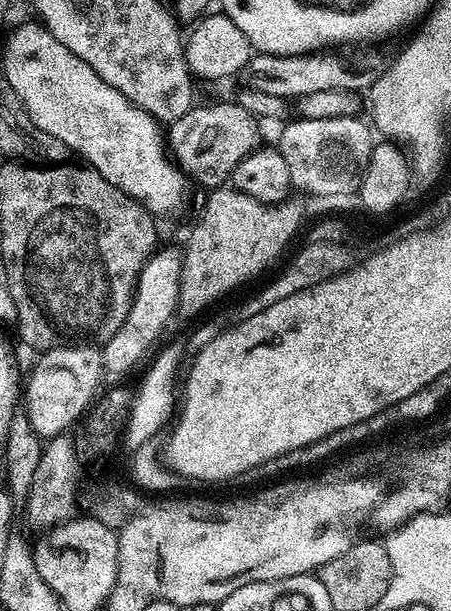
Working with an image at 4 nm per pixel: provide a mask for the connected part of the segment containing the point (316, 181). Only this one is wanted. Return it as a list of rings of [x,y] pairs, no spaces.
[[[355,116],[331,117],[328,120],[296,119],[295,123],[285,124],[287,127],[279,133],[276,142],[276,150],[288,165],[291,188],[306,195],[353,196],[365,177],[366,166],[376,144],[371,124],[361,123],[361,118]]]

